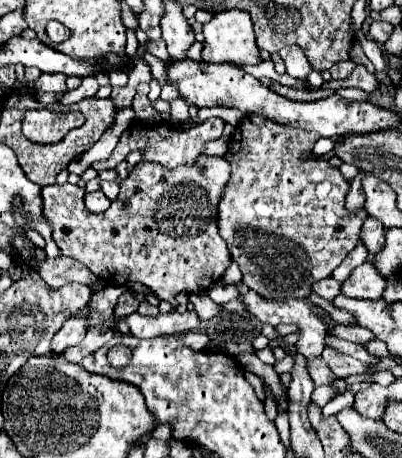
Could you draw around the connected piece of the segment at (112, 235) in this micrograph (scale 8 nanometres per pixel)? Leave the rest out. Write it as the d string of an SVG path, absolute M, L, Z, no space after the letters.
M200 155L192 165L182 165L182 167L176 167L176 169L166 169L162 167L160 163L152 163L152 161L140 161L138 165L134 165L134 169L128 173L128 177L120 183L120 193L118 197L112 201L112 205L100 213L100 215L94 215L86 209L84 205L84 189L78 187L78 185L72 185L72 183L64 183L64 185L48 185L42 189L42 201L44 201L44 211L46 211L46 219L50 219L50 227L52 227L52 239L58 243L58 247L62 249L62 255L68 255L76 261L80 261L82 265L86 265L94 275L98 275L100 279L104 279L106 283L110 285L124 285L124 283L132 283L132 281L138 281L138 283L144 283L148 285L156 295L158 299L164 299L164 301L170 301L174 303L174 295L178 293L204 293L208 291L212 285L218 283L218 279L224 275L224 271L228 269L230 265L230 253L228 253L228 245L226 241L220 237L218 233L218 203L224 195L224 187L230 179L230 163L226 163L224 157L208 157L208 155Z

